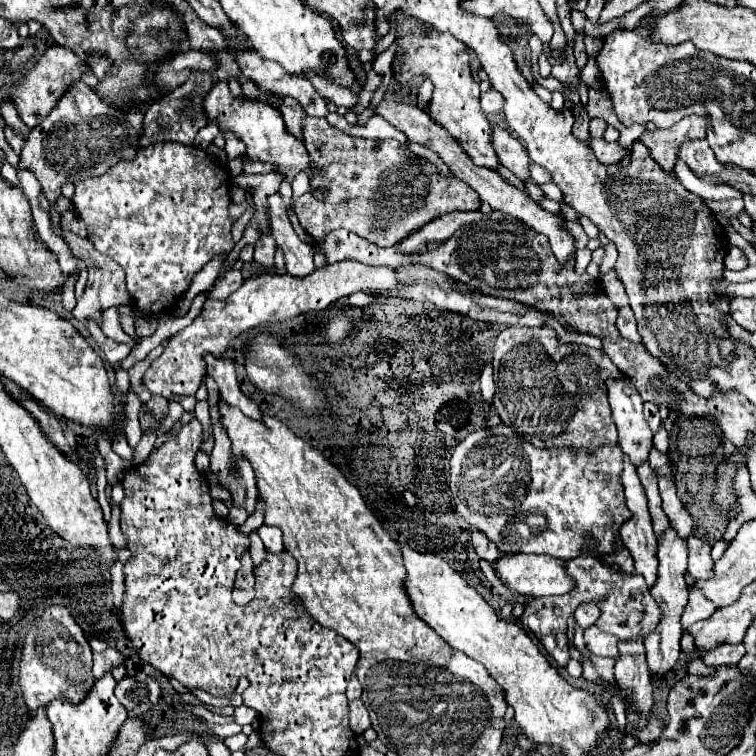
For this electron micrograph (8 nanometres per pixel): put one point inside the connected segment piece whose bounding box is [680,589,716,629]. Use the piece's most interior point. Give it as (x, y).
(698, 607)

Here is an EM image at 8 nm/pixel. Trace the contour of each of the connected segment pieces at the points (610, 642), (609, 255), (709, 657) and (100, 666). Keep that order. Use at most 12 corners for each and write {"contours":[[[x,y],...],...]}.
{"contours":[[[584,631],[584,641],[594,655],[616,661],[618,639],[598,631]],[[614,243],[606,245],[606,255],[600,265],[600,275],[616,265],[618,257]],[[724,645],[706,651],[706,667],[738,663],[744,645]],[[108,647],[104,653],[94,653],[94,679],[104,671],[124,665],[118,649]]]}

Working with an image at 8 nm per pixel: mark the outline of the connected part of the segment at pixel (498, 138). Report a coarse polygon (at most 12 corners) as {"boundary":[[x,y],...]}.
{"boundary":[[492,125],[494,149],[522,183],[532,159],[506,129]]}

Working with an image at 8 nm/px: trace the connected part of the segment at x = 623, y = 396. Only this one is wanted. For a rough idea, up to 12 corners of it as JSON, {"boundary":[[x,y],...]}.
{"boundary":[[628,377],[606,387],[618,445],[634,465],[648,459],[652,431]]}

